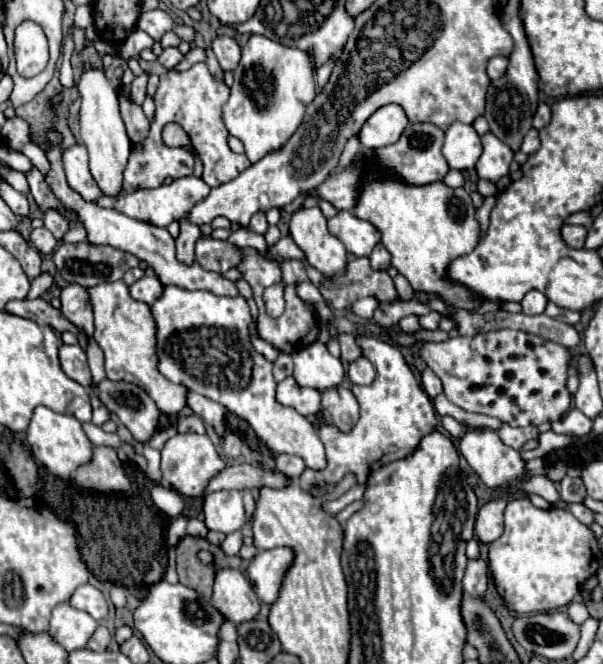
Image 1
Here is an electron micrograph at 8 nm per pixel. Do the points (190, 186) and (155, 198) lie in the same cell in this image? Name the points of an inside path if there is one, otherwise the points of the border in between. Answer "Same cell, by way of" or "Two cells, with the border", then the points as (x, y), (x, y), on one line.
Same cell, by way of (173, 188)

